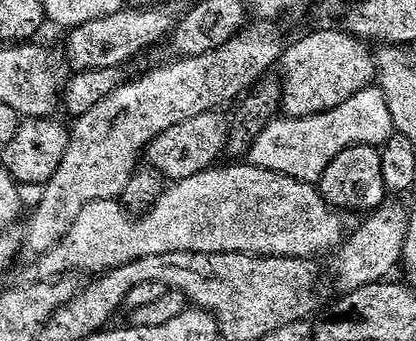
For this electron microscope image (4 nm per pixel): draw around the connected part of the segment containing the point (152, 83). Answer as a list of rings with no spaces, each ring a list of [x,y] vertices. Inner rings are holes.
[[[258,22],[258,25],[247,27],[226,44],[208,53],[194,57],[185,57],[168,66],[162,66],[151,74],[135,77],[120,88],[116,88],[106,99],[96,104],[86,115],[80,115],[70,130],[68,152],[60,164],[57,175],[46,183],[41,191],[42,199],[30,218],[30,232],[24,238],[24,246],[37,256],[49,254],[50,249],[64,240],[72,228],[72,224],[96,200],[121,199],[124,188],[132,180],[134,171],[139,169],[144,152],[152,142],[168,128],[176,128],[176,124],[184,124],[201,114],[208,114],[222,108],[225,102],[241,99],[251,88],[267,77],[273,65],[279,63],[284,49],[284,42],[272,22]]]

